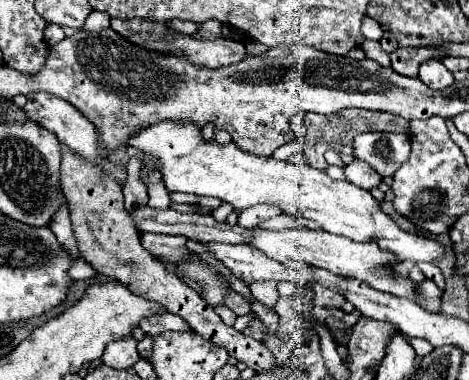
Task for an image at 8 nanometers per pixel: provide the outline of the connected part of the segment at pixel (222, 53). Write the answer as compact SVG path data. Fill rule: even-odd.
M131 18L131 20L111 20L111 28L121 34L123 38L127 38L131 44L145 48L145 50L153 50L159 54L175 54L179 58L187 58L191 64L195 66L203 66L203 68L221 68L221 66L231 66L237 64L241 60L247 58L247 50L241 42L237 40L227 40L227 38L215 38L215 40L199 40L195 36L189 34L181 34L177 30L173 30L167 22L151 22L151 20L141 20L141 18Z

